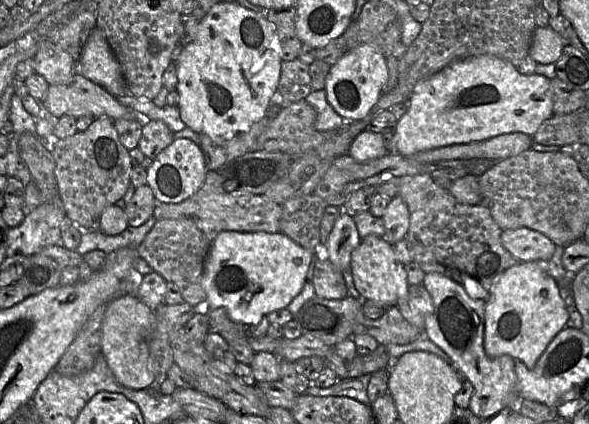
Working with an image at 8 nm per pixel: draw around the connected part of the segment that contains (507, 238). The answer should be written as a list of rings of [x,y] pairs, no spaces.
[[[526,227],[502,231],[501,243],[519,261],[539,262],[544,267],[555,249],[555,244],[548,237]]]

